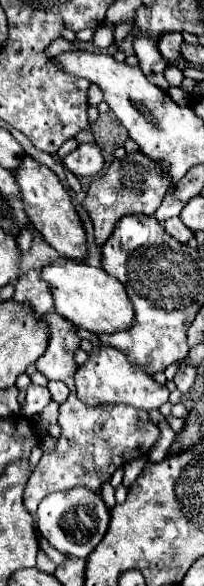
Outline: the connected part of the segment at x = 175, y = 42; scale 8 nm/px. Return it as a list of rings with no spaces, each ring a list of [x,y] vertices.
[[[163,33],[163,37],[159,37],[159,51],[167,61],[175,61],[181,59],[179,55],[179,47],[183,43],[183,37],[179,33]]]

